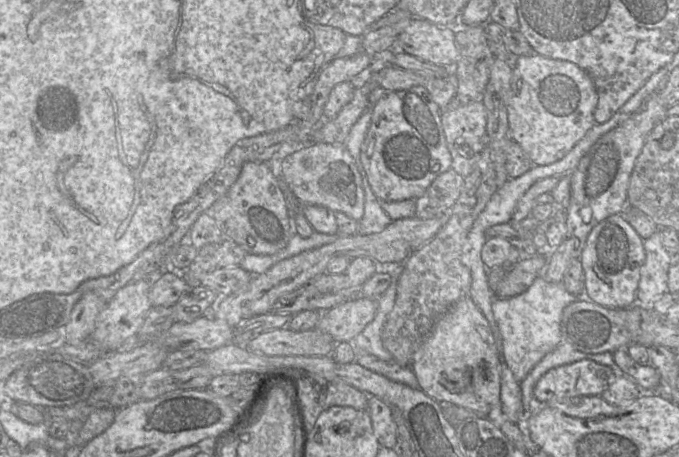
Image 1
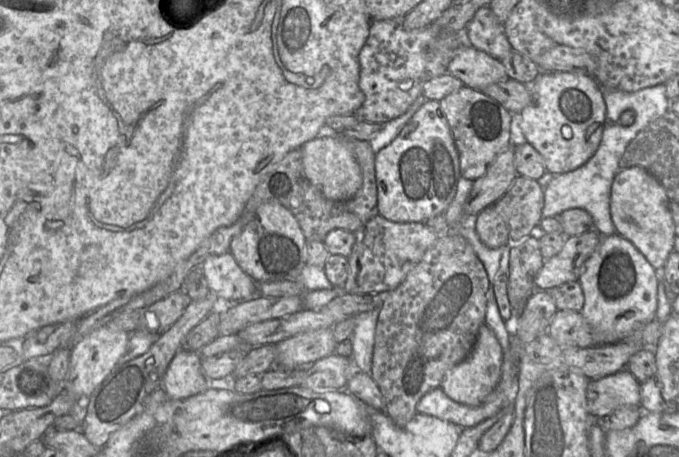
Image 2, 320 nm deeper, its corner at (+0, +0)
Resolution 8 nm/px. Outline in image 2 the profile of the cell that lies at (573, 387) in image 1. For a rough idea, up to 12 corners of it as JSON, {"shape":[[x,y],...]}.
{"shape":[[626,369],[591,380],[587,411],[599,419],[640,407],[640,384]]}

